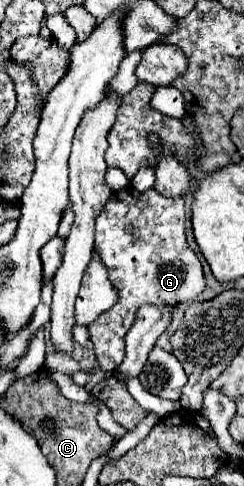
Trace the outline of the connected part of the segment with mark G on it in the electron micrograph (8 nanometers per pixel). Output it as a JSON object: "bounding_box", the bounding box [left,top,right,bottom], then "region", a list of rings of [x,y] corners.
{"bounding_box":[89,189,205,373],"region":[[[125,189],[121,193],[115,193],[107,201],[107,205],[97,217],[95,253],[99,255],[101,263],[107,267],[109,281],[119,291],[119,301],[89,325],[89,335],[95,345],[99,367],[107,373],[113,373],[119,367],[119,363],[125,359],[125,335],[135,321],[137,309],[145,303],[157,307],[171,305],[175,309],[185,301],[195,301],[205,291],[205,277],[197,253],[187,243],[183,199],[167,199],[159,195],[155,189],[147,189],[145,193],[137,193],[135,189]]]}

